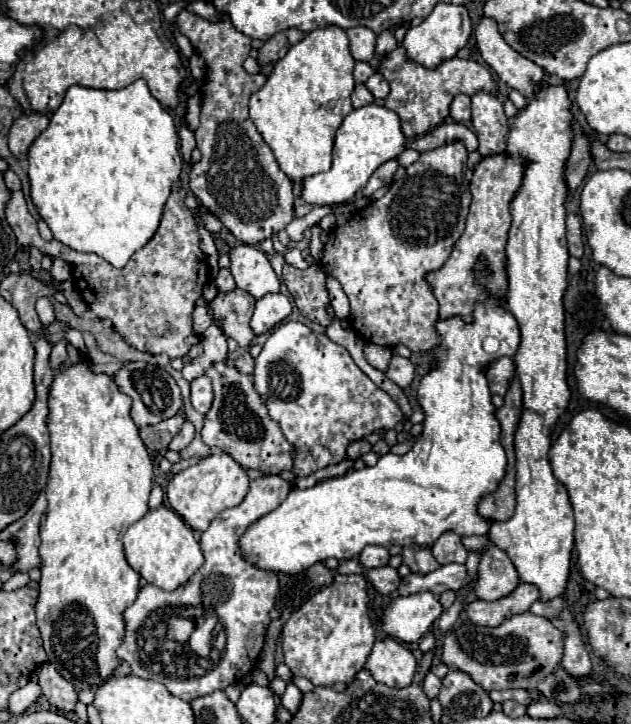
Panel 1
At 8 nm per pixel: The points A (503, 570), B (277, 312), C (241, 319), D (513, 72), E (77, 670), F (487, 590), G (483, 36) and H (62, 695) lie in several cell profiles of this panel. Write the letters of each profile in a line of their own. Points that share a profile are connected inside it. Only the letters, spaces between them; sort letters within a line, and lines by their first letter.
A F
B
C
D G
E
H

